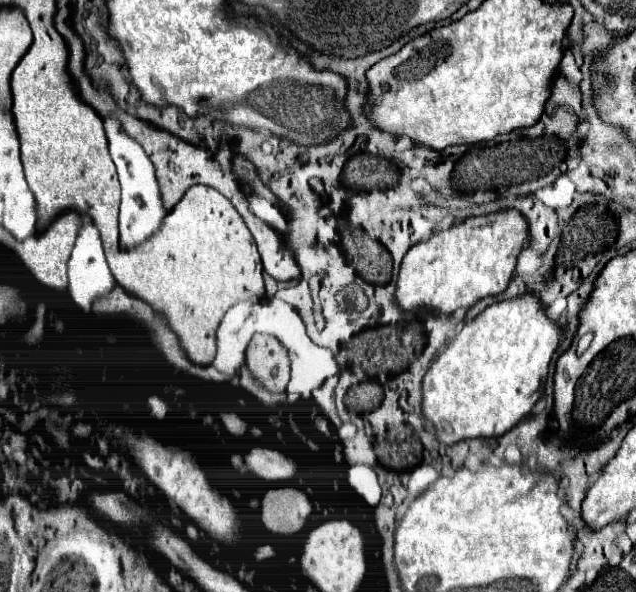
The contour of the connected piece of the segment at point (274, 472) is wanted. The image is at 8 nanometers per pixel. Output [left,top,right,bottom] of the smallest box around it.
[247,448,297,482]

